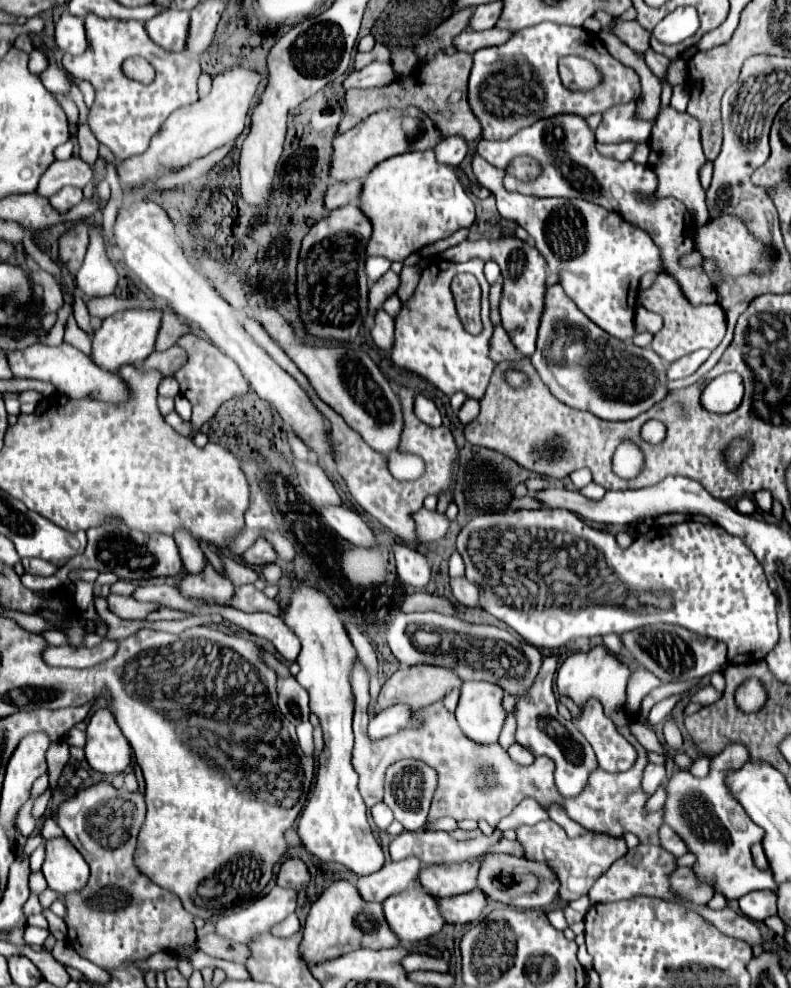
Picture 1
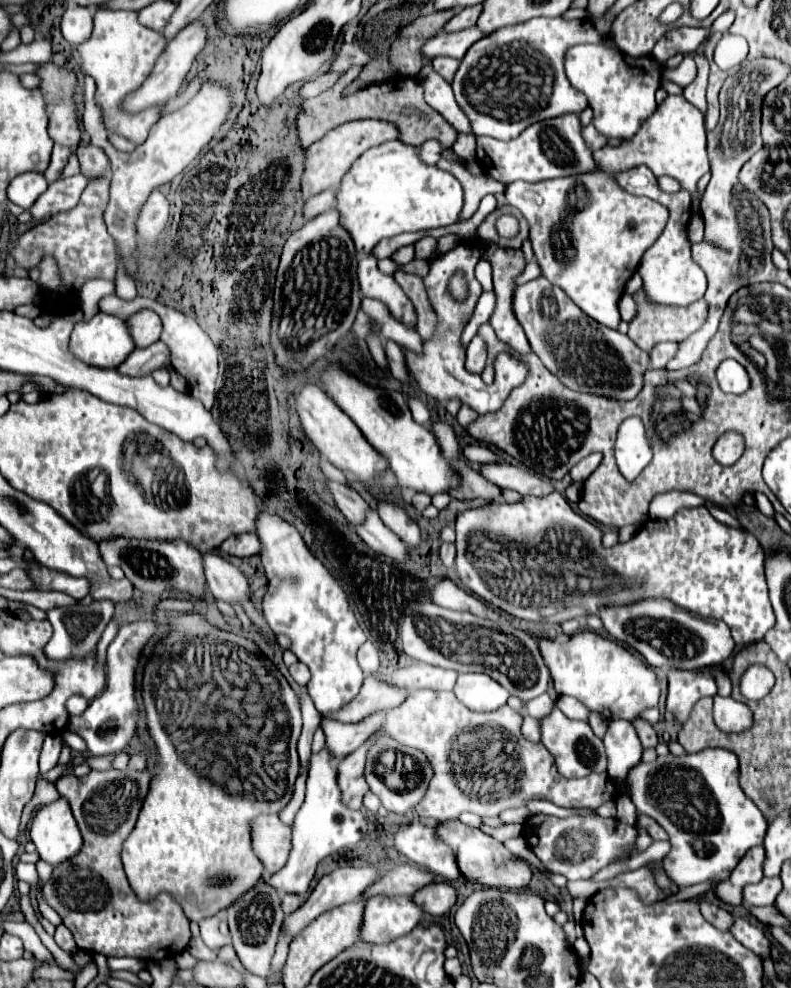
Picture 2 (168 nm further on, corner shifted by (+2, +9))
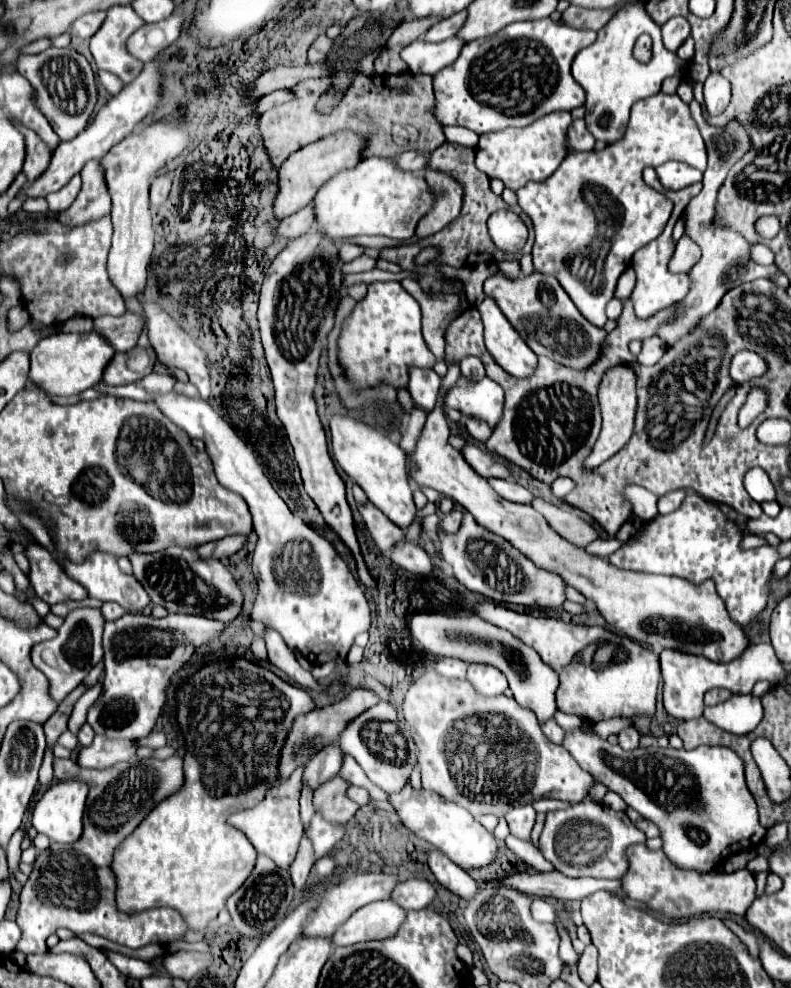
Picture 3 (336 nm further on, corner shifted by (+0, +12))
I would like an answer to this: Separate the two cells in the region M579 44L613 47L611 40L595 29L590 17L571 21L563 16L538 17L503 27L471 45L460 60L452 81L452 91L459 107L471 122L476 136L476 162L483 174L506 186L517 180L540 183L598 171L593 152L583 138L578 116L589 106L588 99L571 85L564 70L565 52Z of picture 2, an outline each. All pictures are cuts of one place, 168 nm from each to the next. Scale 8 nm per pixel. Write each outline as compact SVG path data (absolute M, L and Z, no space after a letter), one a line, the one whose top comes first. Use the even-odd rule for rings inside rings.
M538 17L517 25L503 27L473 43L461 59L452 81L452 91L459 107L471 122L474 136L488 136L494 139L509 140L518 137L532 123L559 117L563 114L581 114L589 102L583 92L579 92L567 79L564 70L565 52L579 44L596 44L613 47L609 38L595 29L590 17L565 19L560 17Z
M563 114L532 123L518 137L509 140L476 136L476 162L481 166L483 174L504 186L517 180L540 183L598 171L593 152L583 138L578 114Z

